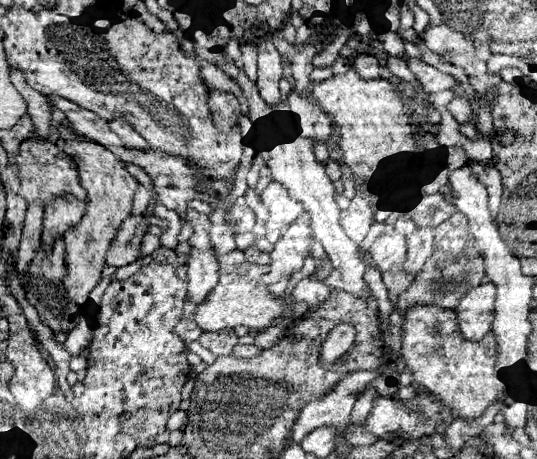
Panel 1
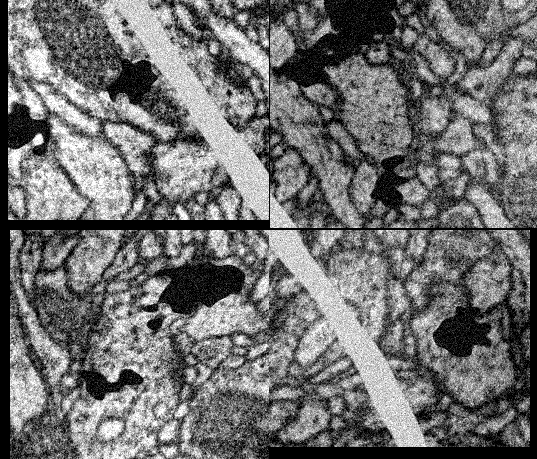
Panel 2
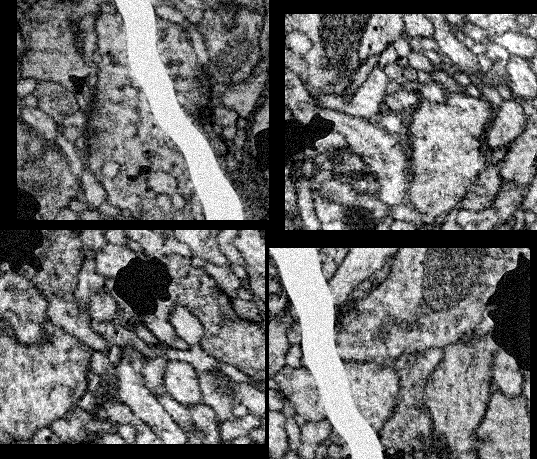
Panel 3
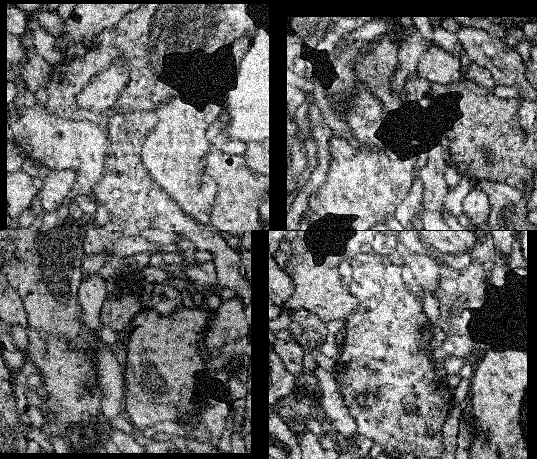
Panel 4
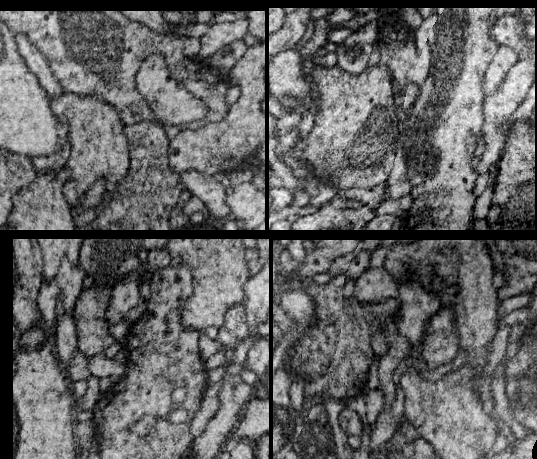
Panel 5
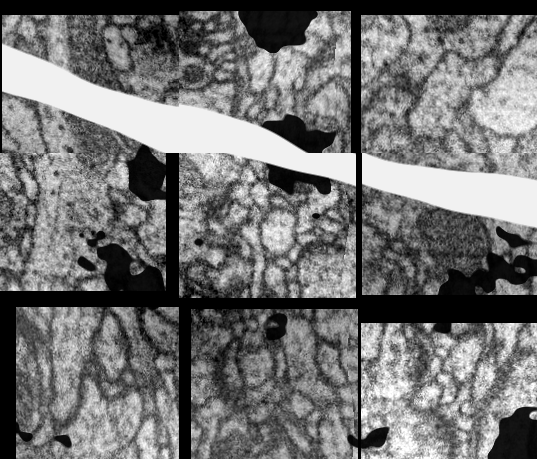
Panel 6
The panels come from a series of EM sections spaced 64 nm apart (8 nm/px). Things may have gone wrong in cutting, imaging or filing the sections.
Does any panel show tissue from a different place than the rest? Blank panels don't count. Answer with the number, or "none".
none

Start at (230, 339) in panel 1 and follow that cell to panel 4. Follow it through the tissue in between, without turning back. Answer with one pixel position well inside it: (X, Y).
(306, 328)

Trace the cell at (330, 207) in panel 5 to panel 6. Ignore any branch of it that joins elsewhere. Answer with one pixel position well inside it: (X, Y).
(190, 169)

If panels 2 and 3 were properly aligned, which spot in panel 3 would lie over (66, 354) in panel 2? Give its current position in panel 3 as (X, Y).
(233, 89)

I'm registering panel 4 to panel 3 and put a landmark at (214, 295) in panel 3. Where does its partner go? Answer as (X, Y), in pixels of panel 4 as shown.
(515, 122)

